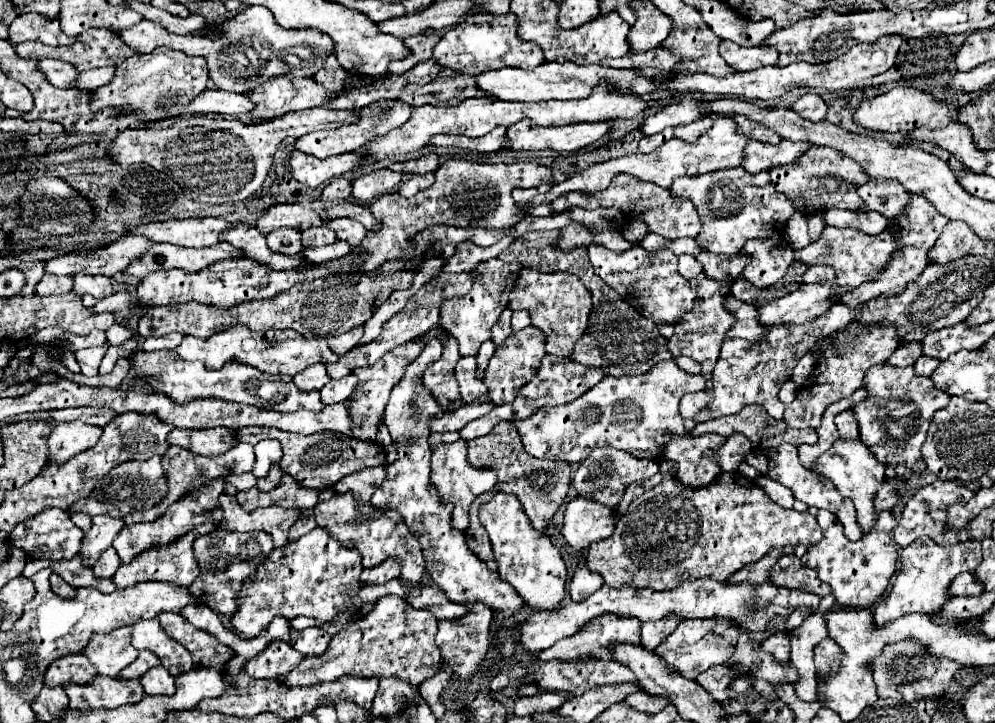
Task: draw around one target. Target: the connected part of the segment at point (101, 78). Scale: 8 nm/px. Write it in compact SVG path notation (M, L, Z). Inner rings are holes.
M98 68L98 70L82 72L82 80L78 80L78 88L92 92L92 90L108 84L112 80L112 76L116 76L116 68Z

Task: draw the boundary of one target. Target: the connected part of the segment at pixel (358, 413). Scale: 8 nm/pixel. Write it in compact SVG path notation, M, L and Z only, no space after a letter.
M422 338L410 340L406 344L400 344L400 346L392 348L376 364L354 370L356 376L358 376L358 384L356 384L356 390L352 392L350 400L346 400L346 406L348 406L350 414L354 416L354 438L358 438L358 440L374 440L376 438L376 424L384 414L384 406L388 404L390 390L402 378L402 372L406 370L406 364L410 364L410 360L414 360L414 356L418 356L418 352L422 352L424 346L426 344L424 344Z

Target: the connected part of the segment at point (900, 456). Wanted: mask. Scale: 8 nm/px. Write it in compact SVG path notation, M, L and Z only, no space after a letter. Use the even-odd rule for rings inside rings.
M888 362L878 364L866 372L864 388L868 398L852 408L854 418L860 426L860 440L870 448L870 452L886 466L904 464L914 472L924 470L924 460L920 450L926 440L934 412L950 402L950 396L938 390L928 376L916 376L914 366L892 366Z

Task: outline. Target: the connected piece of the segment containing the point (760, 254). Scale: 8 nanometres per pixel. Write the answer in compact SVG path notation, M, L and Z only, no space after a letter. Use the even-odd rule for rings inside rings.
M786 238L778 242L770 239L748 240L741 252L752 256L752 262L746 266L746 280L758 288L774 286L794 262L794 250Z

